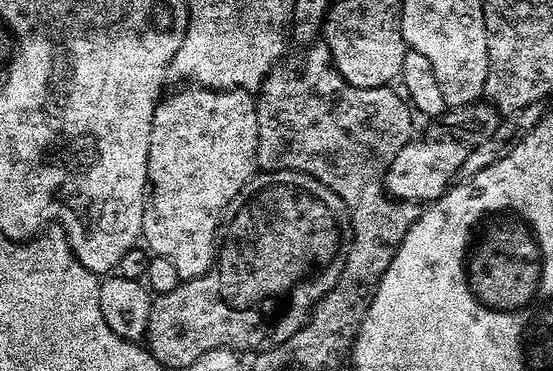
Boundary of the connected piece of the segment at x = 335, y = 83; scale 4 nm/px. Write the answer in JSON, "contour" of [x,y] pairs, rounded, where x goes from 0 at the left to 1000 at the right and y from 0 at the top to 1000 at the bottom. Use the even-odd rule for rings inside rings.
{"contour":[[[590,146],[566,154],[555,173],[557,189],[562,191],[555,216],[577,259],[562,259],[561,232],[512,181],[492,183],[465,243],[461,294],[468,369],[461,439],[477,464],[526,453],[533,464],[559,469],[573,480],[573,491],[595,501],[595,512],[602,512],[602,523],[609,523],[609,534],[624,544],[635,580],[631,685],[624,695],[624,717],[609,760],[562,838],[562,854],[555,863],[555,906],[642,906],[649,898],[653,868],[675,814],[696,728],[703,728],[703,706],[711,706],[754,580],[752,563],[741,547],[709,536],[694,509],[694,485],[705,442],[718,423],[720,407],[747,375],[747,302],[738,272],[720,245],[712,248],[712,235],[640,237],[626,226],[618,205],[608,197],[599,154]]]}

